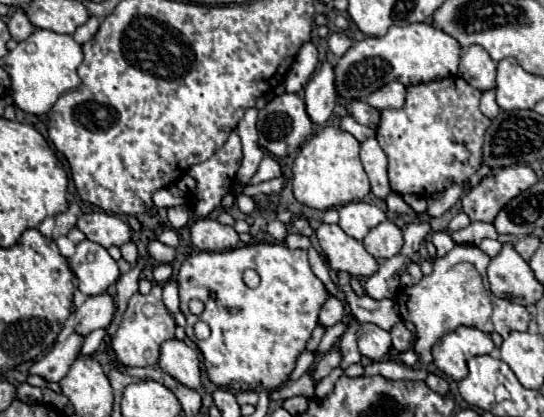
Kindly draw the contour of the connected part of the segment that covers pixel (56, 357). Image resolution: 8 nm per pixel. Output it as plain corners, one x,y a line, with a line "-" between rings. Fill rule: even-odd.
71,333
63,343
55,343
49,355
33,363
29,369
29,375
39,375
49,383
59,383
67,375
73,359
79,355
81,343
83,343
83,337
77,333

